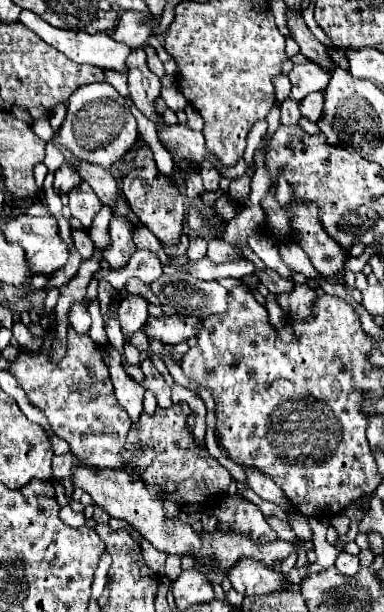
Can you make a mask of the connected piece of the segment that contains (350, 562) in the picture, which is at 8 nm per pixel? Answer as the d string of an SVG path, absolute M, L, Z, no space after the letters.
M341 553L335 561L335 567L343 573L343 575L355 575L359 571L359 557L357 555L349 555L349 553Z

